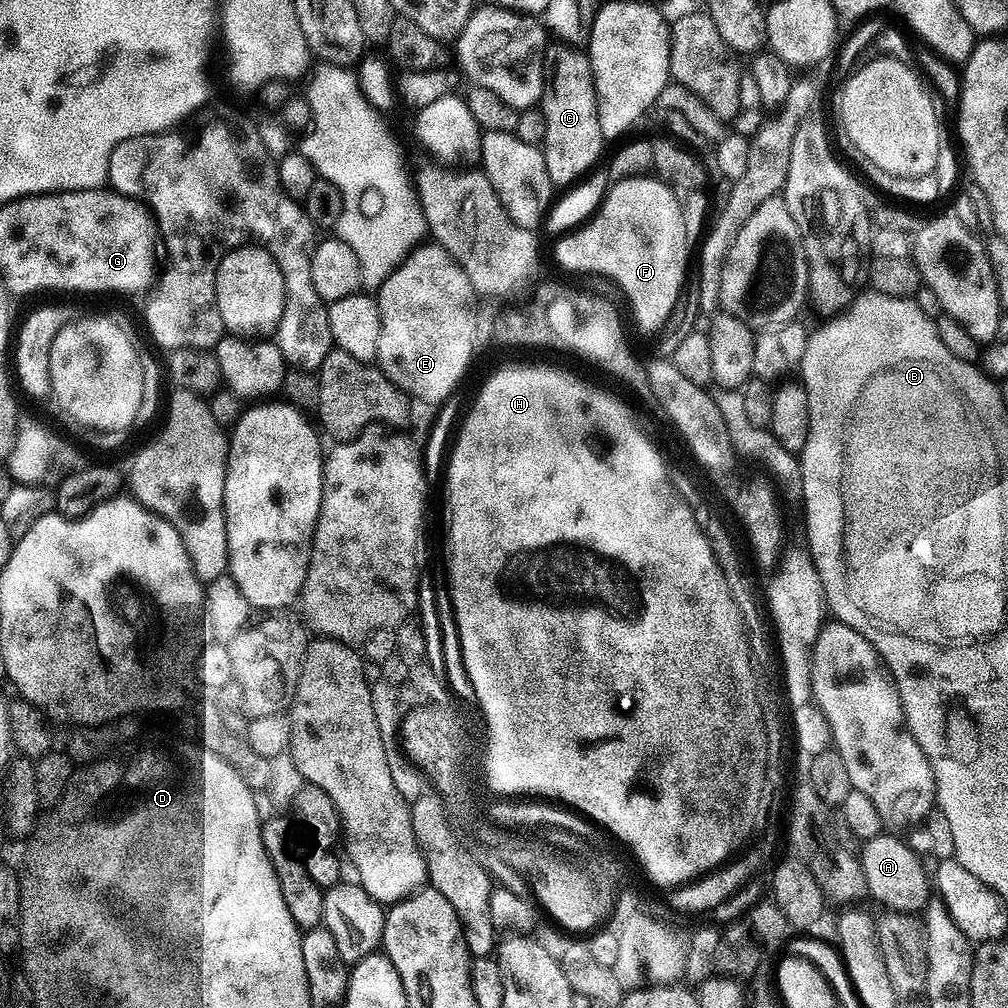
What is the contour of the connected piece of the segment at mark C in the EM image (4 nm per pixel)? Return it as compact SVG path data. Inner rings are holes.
M563 42L549 43L544 49L544 63L544 93L540 96L538 107L546 118L546 138L542 145L546 174L550 174L553 185L571 186L597 167L596 159L606 147L602 126L598 126L592 67L583 47Z

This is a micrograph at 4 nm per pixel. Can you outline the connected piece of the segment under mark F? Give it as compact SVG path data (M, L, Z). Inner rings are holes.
M645 174L643 176L635 176L634 178L626 178L625 180L615 181L604 193L604 199L600 202L600 207L592 213L590 219L581 224L579 228L561 235L556 240L557 244L557 265L564 267L568 272L597 272L600 276L609 276L622 291L628 295L628 300L632 303L632 312L636 315L636 320L648 332L656 332L668 320L668 315L676 308L676 299L680 296L680 287L684 284L684 275L688 272L688 252L690 246L686 242L686 222L682 222L682 206L678 206L678 198L674 198L674 194L661 182L655 175Z

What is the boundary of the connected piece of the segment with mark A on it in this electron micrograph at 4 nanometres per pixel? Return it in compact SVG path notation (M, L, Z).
M881 834L863 841L859 849L860 868L864 871L864 886L867 895L872 895L885 909L893 912L920 914L930 903L930 876L924 873L924 864L916 852L896 834Z

